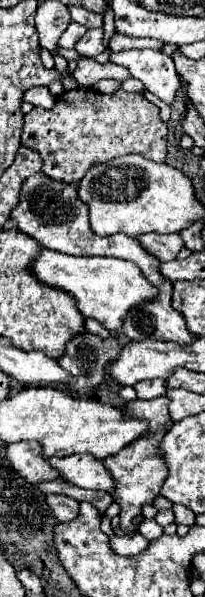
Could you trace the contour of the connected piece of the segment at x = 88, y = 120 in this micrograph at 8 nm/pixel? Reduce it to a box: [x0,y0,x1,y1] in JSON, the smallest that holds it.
[21,89,167,183]

